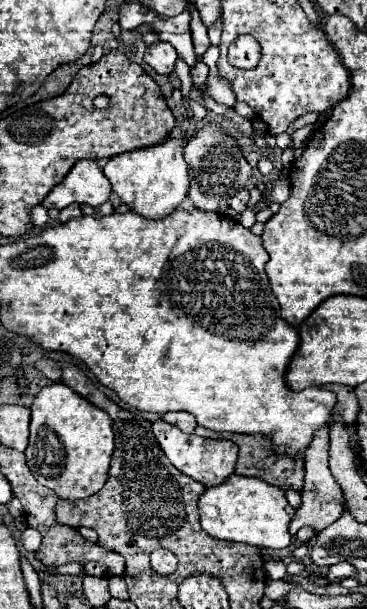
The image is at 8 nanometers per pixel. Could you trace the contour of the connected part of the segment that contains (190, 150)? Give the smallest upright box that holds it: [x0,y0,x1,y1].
[184,122,252,214]

